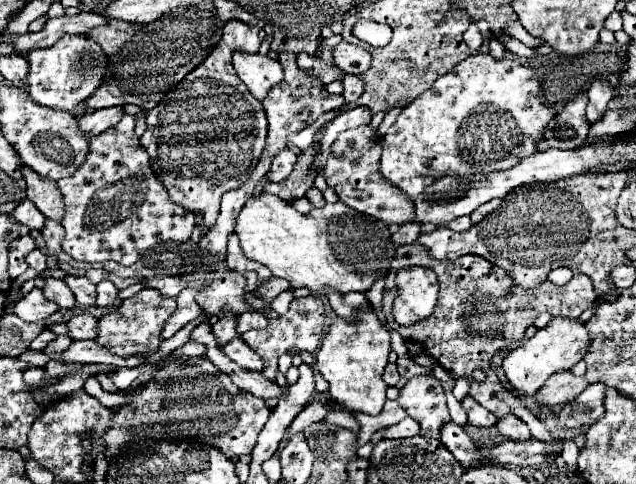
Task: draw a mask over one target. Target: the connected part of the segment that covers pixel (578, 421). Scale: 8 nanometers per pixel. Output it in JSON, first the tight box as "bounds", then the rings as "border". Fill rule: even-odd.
{"bounds":[560,384,606,428],"border":[[[594,384],[588,386],[586,392],[582,392],[572,404],[566,404],[560,412],[560,422],[566,428],[588,428],[604,414],[604,396],[606,386]]]}

